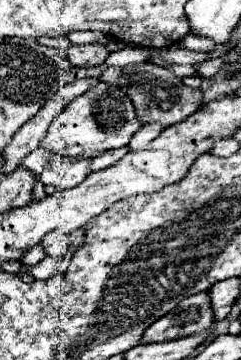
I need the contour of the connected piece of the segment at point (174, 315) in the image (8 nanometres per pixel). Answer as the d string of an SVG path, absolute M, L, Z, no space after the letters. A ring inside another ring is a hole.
M207 293L191 295L191 299L183 299L175 311L169 311L153 325L149 325L141 337L141 343L159 343L189 337L209 329L211 323L213 317Z

